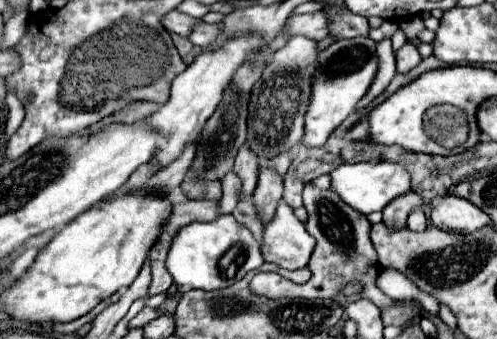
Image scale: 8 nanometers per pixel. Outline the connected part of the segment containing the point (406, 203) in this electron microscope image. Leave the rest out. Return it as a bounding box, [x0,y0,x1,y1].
[383,194,427,230]

